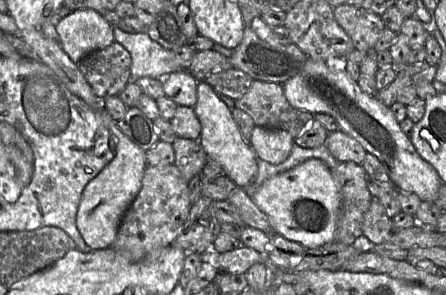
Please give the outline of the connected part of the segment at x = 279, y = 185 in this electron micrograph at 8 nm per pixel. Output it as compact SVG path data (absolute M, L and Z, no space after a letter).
M308 159L300 165L270 177L254 190L252 199L268 216L274 234L314 249L335 241L341 210L340 189L328 166L319 159Z

